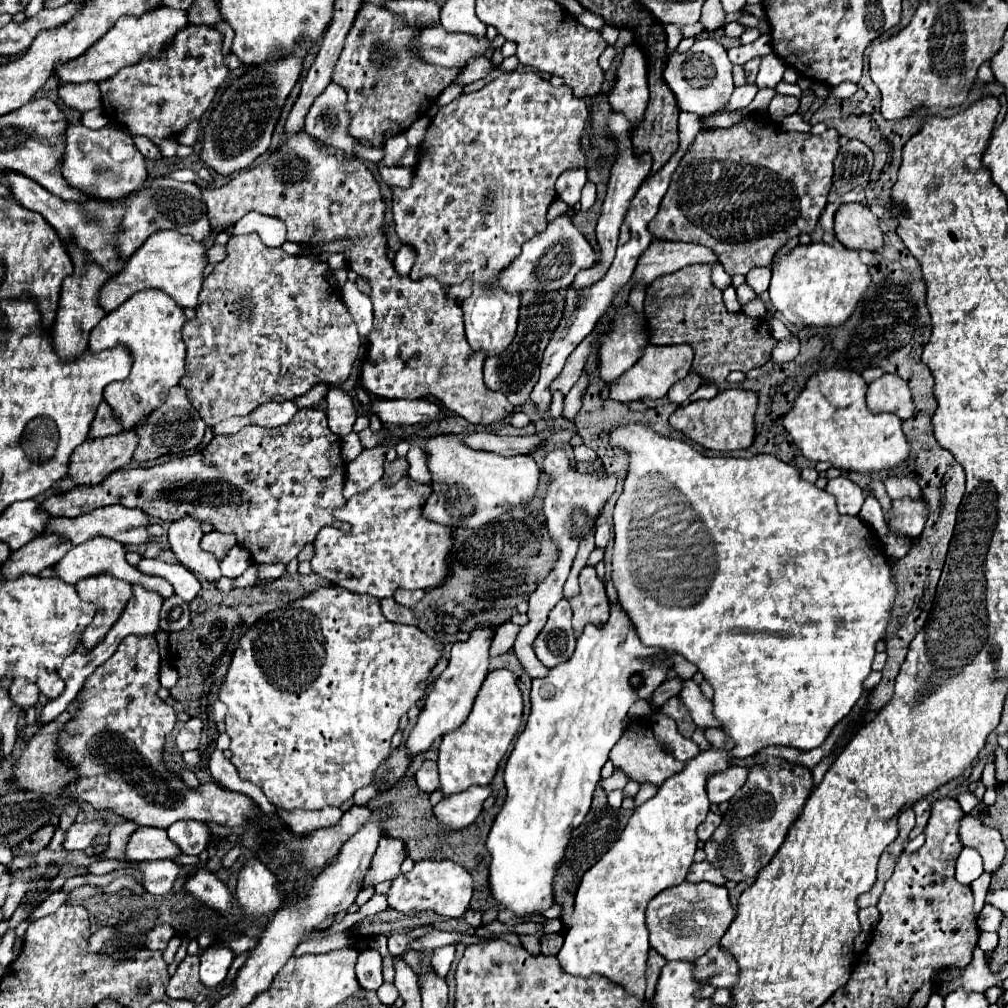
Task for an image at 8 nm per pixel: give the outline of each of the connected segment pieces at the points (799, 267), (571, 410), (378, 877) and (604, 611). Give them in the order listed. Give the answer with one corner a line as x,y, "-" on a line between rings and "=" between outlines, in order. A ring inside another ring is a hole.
811,243
797,245
789,255
781,257
781,261
773,267
769,295
775,309
791,325
839,327
851,317
869,285
871,273
859,259
857,251
835,251
827,243
=
583,371
581,377
577,379
577,383
571,387
569,395
565,397
563,419
567,419
567,421
573,421
573,419
575,419
575,415
577,415
579,409
581,409
581,393
583,393
583,389
587,387
587,383
589,383
589,375
587,375
587,371
=
383,835
361,887
367,889
381,881
391,881
393,877
397,877
399,867
405,857
407,857
407,853
405,853
405,847
401,845
401,841
=
587,565
579,573
579,585
581,593
571,597
571,609
573,609
573,629
579,635
587,623
593,625
605,625
609,619
609,601
605,595
605,585
597,577
595,567

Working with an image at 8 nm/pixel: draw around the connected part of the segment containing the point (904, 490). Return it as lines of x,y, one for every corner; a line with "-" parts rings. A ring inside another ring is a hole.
889,477
885,481
885,489
891,499
903,499
903,497
919,499
921,497
921,489
919,489
917,481
909,479
909,477

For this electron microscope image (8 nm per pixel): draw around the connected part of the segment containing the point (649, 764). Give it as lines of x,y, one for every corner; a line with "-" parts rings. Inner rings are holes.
633,721
633,723
629,723
629,727
623,733
623,737
611,749
609,759
613,761
615,767
623,769
633,781
637,781
637,783
649,781
653,785
661,785
661,781
665,781
665,777
681,771
681,765
683,765
681,761
673,759
671,753
665,753
661,749
661,745
657,745
649,721

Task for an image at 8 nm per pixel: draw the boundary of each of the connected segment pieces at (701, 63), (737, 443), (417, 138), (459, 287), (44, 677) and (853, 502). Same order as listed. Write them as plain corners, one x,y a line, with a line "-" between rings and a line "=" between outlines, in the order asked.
701,39
701,41
695,41
695,45
687,53
671,55
665,67
663,79
675,93
677,105
681,111
691,111
705,117
705,115
719,113
727,105
733,93
731,67
733,63
729,61
723,45
719,45
715,39
=
727,389
717,393
713,399
701,399
693,401
691,405
681,405
669,417
669,425
711,451
747,449
753,443
755,435
755,421
753,421
755,409
757,409
757,395
753,391
=
425,115
425,117
421,117
407,133
405,133
405,137
407,137
407,141
409,141
409,145
411,147
419,147
421,143
423,143
423,137
425,137
425,131
427,131
427,125
429,125
429,117
=
465,279
463,283
445,287
445,295
447,295
449,299
453,299
455,303
461,303
463,299
467,299
467,297
471,295
471,291
473,291
473,281
471,281
471,279
=
45,669
39,673
39,679
37,679
37,687
39,691
49,697
49,699
55,699
61,695
65,683
61,681
61,677
57,673
45,673
=
835,477
835,479
827,481
825,489
837,499
839,513
843,513
843,515
859,515
863,499
865,499
859,485
855,485
847,477

